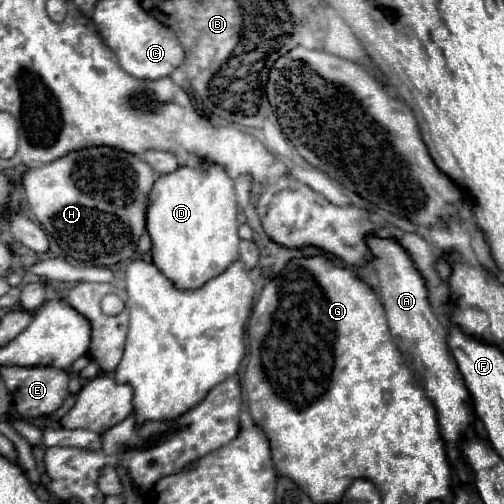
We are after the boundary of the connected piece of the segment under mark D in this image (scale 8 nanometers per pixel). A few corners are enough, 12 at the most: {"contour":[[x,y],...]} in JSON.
{"contour":[[221,166],[161,176],[151,258],[179,290],[239,258],[237,198]]}

